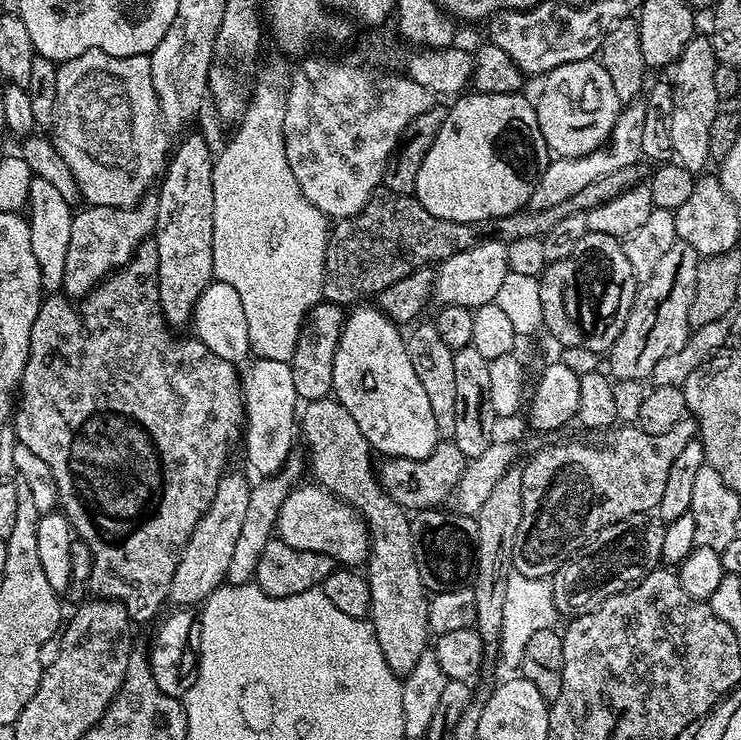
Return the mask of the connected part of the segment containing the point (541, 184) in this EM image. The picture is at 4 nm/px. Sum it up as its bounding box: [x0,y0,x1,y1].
[530,103,646,210]

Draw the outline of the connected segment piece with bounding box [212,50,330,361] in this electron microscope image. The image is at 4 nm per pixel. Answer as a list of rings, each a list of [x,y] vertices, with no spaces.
[[[271,51],[263,53],[255,69],[248,108],[235,125],[232,141],[221,152],[219,149],[212,162],[212,275],[238,290],[249,323],[251,351],[262,359],[291,361],[304,319],[324,294],[330,220],[302,194],[302,186],[286,162],[284,115],[290,63],[283,51]]]

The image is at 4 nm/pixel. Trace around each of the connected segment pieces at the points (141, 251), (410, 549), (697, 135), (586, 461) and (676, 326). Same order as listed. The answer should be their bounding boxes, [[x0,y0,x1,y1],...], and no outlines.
[[14,238,241,622],[298,398,431,676],[670,34,720,174],[513,418,698,578],[606,242,702,381]]

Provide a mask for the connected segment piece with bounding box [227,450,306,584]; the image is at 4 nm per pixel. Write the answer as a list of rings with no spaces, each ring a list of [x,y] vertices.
[[[293,450],[288,460],[273,476],[263,477],[259,482],[251,485],[250,502],[246,506],[246,522],[242,522],[242,530],[238,534],[238,543],[234,546],[234,555],[230,558],[230,570],[227,583],[247,584],[256,576],[256,567],[260,564],[260,557],[264,555],[264,548],[273,539],[276,519],[282,510],[282,502],[286,502],[289,492],[301,483],[300,475],[306,472],[306,460],[299,451]]]

